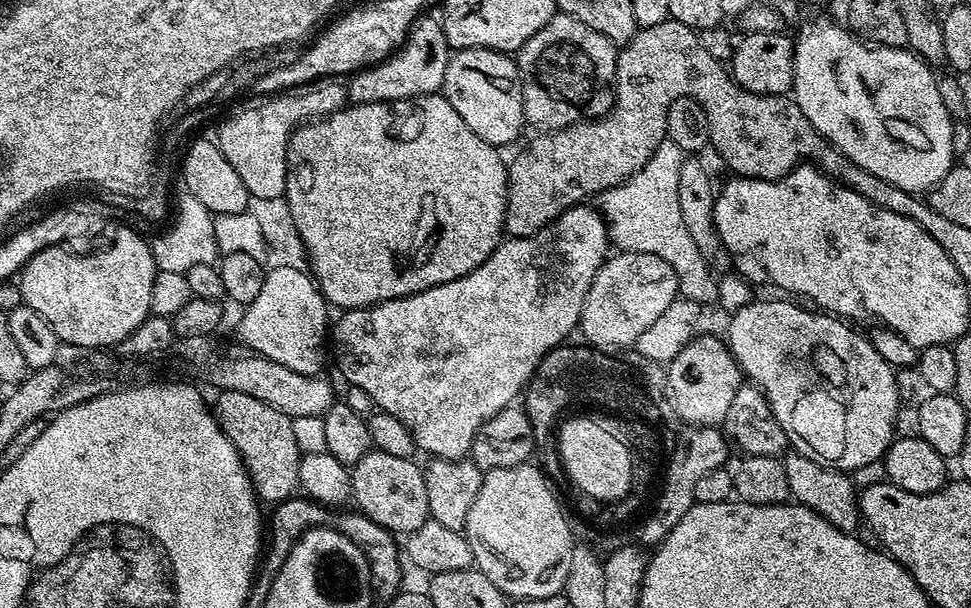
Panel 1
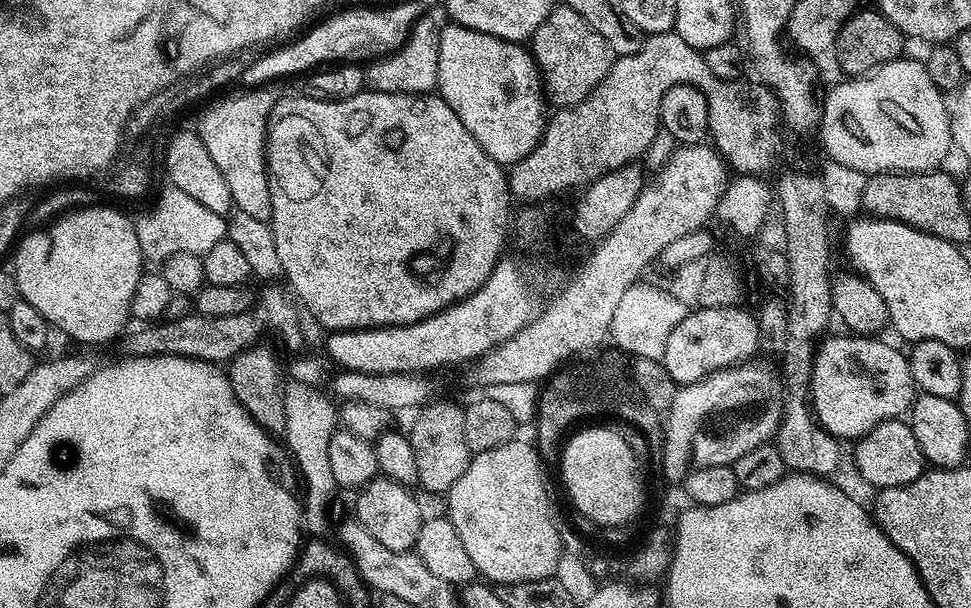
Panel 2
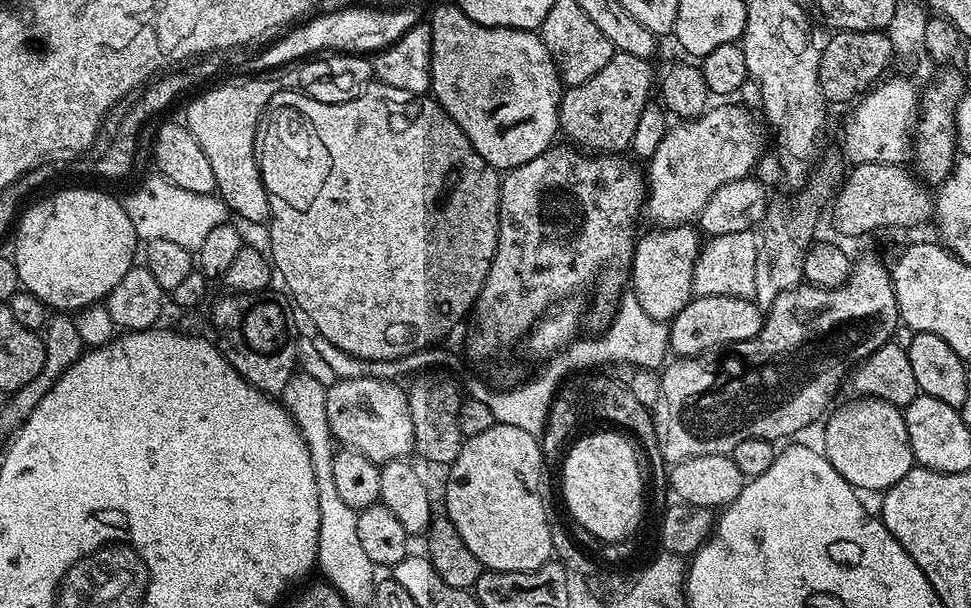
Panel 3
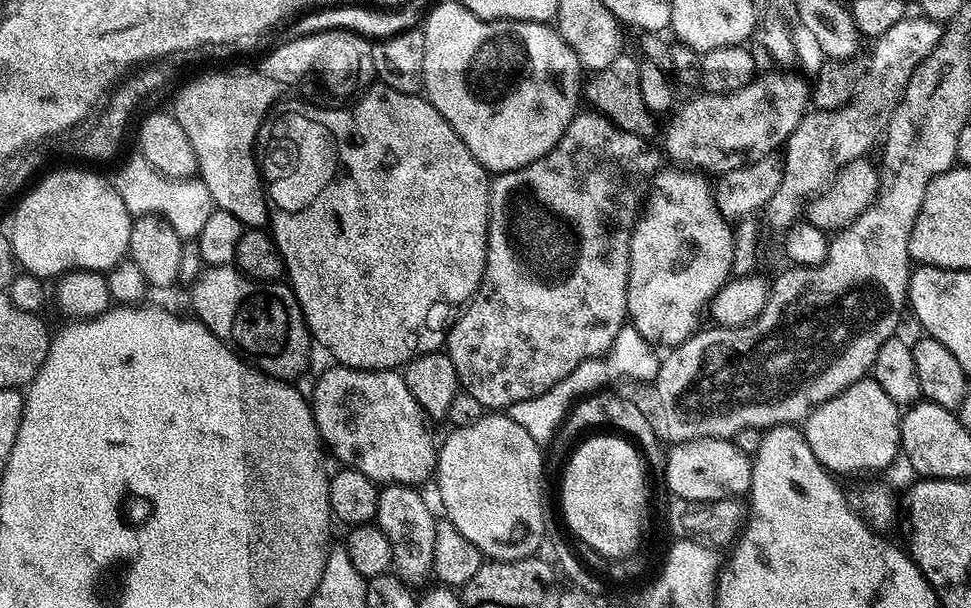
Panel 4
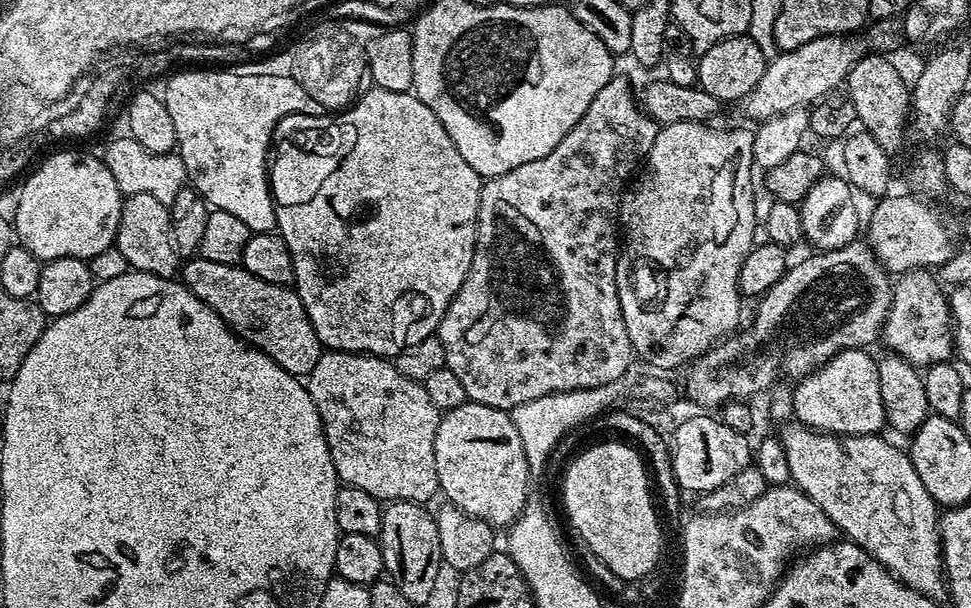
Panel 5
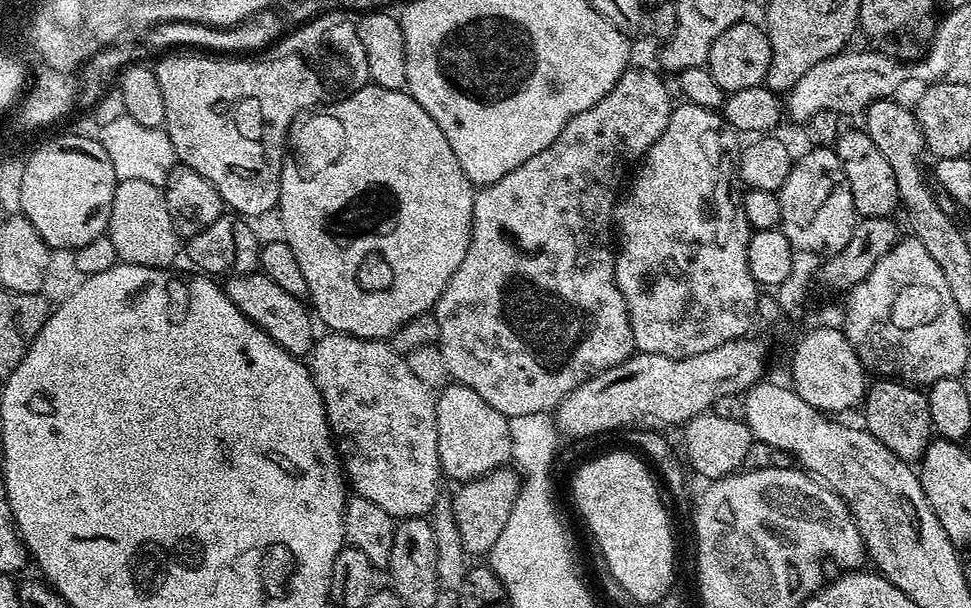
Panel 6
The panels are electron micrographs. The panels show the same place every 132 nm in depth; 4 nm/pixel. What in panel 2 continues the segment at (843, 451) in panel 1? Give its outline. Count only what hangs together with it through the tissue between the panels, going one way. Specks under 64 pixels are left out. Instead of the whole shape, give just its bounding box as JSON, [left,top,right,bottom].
[810,334,918,442]

